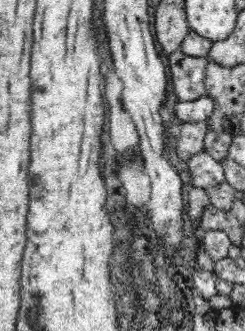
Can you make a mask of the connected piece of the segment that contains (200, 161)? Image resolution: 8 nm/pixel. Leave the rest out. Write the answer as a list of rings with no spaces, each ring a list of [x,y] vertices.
[[[200,151],[186,162],[192,178],[192,186],[207,190],[225,181],[223,164],[214,160],[206,151]]]

